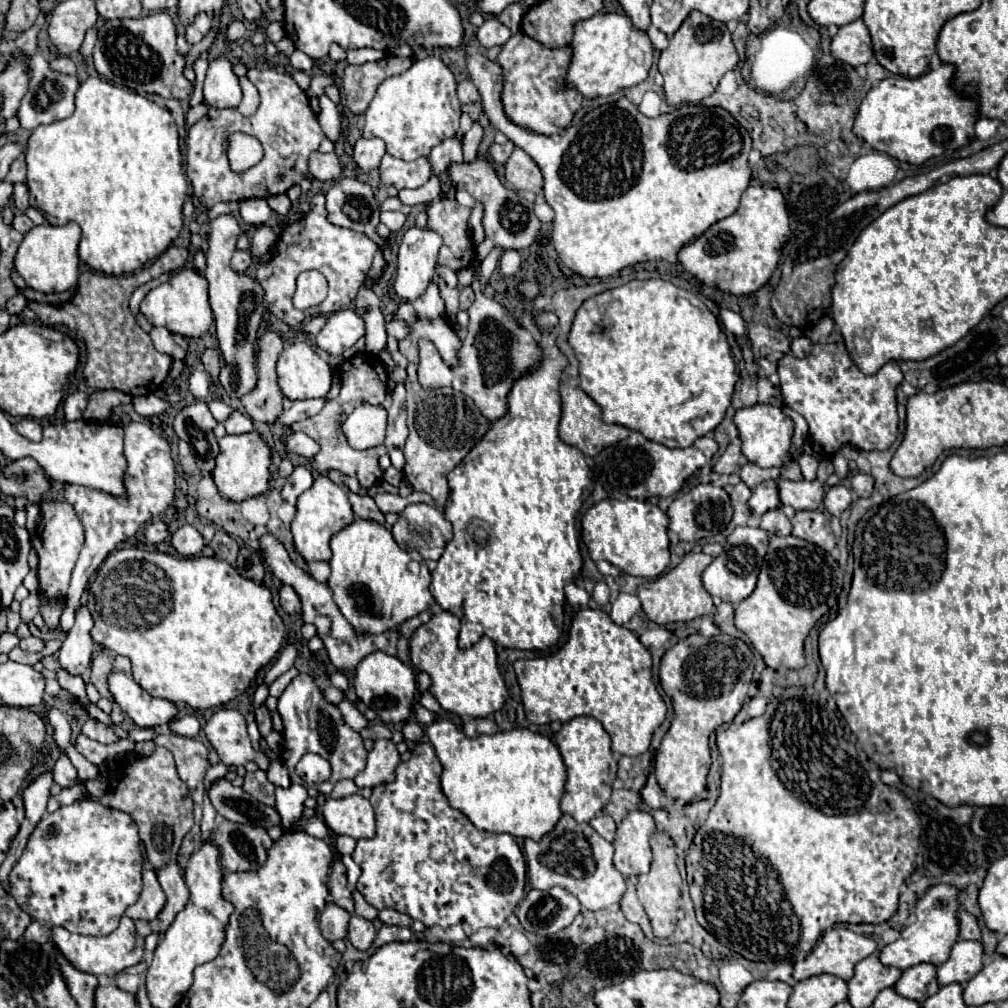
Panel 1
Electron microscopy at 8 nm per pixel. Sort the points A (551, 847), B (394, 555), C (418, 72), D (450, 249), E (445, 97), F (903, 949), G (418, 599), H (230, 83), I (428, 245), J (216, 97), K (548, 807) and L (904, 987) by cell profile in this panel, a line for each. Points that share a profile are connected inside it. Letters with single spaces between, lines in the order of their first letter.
A
B G
C E
D
F
H J
I
K
L

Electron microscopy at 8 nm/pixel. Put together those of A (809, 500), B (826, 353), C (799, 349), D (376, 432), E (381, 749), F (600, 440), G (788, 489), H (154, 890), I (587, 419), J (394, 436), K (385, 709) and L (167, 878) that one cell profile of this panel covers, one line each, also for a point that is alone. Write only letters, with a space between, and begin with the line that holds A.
A G
B
C
D
E
F I
H
J
K
L

